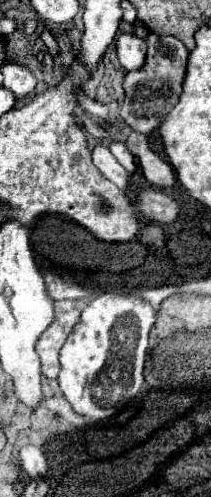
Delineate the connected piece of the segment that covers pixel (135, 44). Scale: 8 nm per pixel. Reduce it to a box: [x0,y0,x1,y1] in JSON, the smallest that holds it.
[116,34,146,72]

